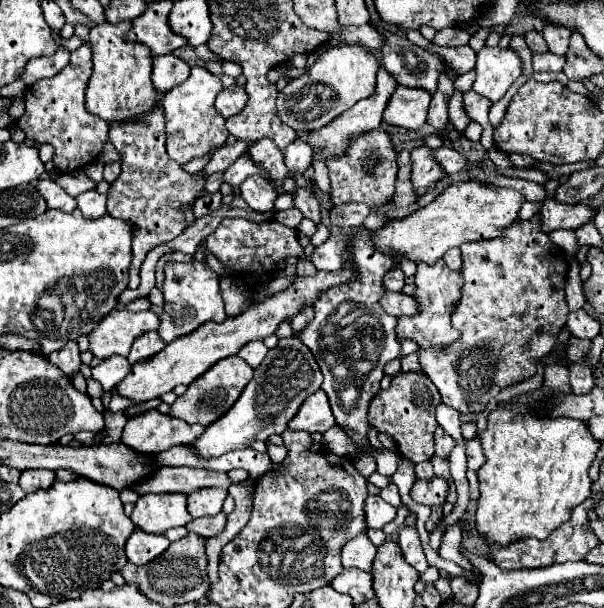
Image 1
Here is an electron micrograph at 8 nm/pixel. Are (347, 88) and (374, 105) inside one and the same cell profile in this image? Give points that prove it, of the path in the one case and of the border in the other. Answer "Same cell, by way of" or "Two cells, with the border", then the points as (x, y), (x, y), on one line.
Two cells, with the border (312, 130), (324, 128), (327, 124), (330, 124), (331, 120), (352, 108), (357, 102), (372, 96), (376, 92), (377, 74), (382, 67)

